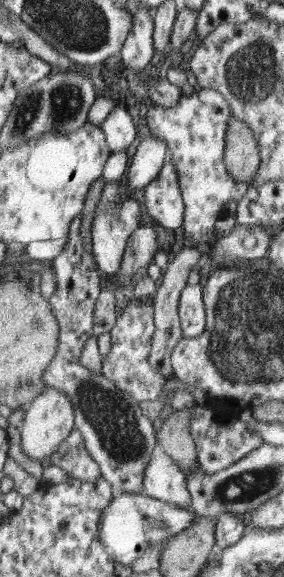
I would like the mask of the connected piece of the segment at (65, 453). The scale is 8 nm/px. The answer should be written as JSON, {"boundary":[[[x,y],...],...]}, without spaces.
{"boundary":[[[77,427],[64,442],[58,444],[50,462],[62,468],[71,479],[94,481],[101,476],[99,465],[86,448],[85,438]]]}

